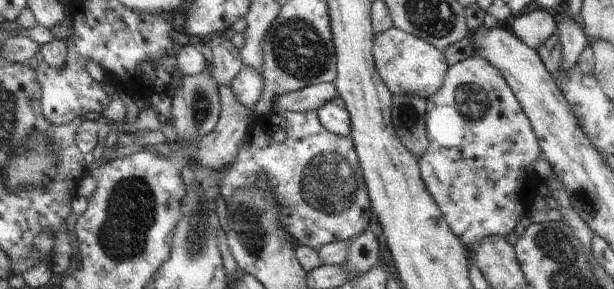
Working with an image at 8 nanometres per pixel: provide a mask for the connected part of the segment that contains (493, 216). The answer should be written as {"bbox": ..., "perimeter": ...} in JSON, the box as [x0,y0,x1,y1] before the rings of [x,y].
{"bbox":[417,55,543,248],"perimeter":[[[473,55],[447,67],[447,71],[444,77],[444,82],[435,95],[425,99],[425,129],[426,138],[428,141],[428,148],[424,151],[424,154],[417,160],[417,167],[419,170],[419,177],[426,189],[426,192],[430,195],[430,198],[434,201],[436,207],[440,211],[446,226],[450,229],[450,232],[460,241],[465,248],[470,248],[472,245],[480,242],[480,239],[485,236],[499,236],[504,238],[508,233],[513,232],[516,223],[523,217],[527,216],[532,205],[532,200],[536,196],[536,179],[534,179],[533,162],[538,158],[543,158],[540,152],[540,147],[532,129],[530,128],[528,119],[521,111],[520,105],[516,102],[516,99],[512,96],[510,89],[506,86],[504,79],[498,74],[498,71],[489,65],[485,60]]]}

